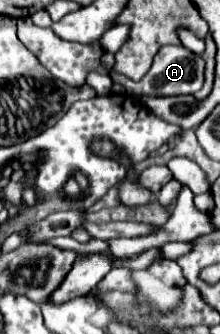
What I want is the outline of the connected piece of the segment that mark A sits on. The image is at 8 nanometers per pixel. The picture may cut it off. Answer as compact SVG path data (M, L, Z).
M162 46L154 56L154 64L150 72L142 78L142 82L132 82L130 92L136 96L176 96L176 94L194 94L204 84L204 60L202 56L190 52L184 46Z

